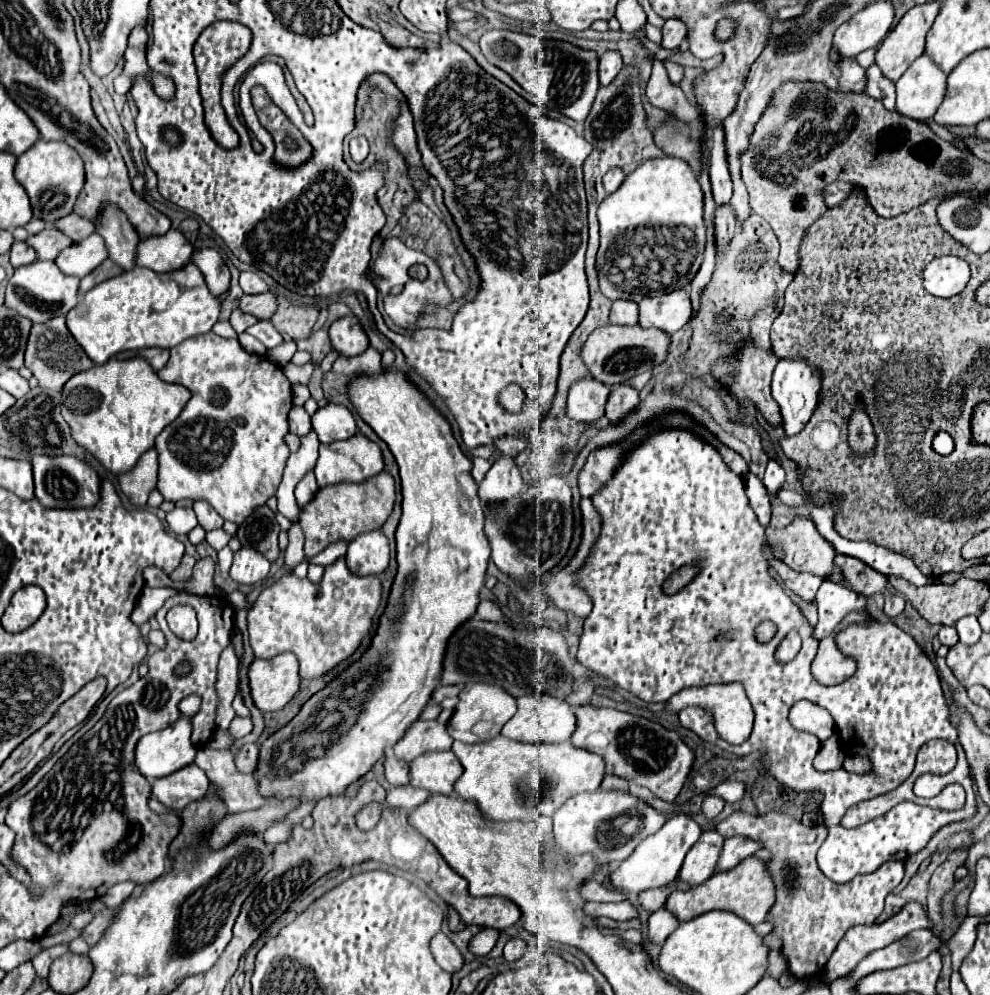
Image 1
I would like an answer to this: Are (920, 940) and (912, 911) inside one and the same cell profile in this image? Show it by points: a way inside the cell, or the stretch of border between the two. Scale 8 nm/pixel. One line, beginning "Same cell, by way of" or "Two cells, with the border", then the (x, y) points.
Two cells, with the border (849, 975), (854, 972), (854, 969), (857, 969), (857, 966), (870, 953), (887, 947), (890, 943), (905, 937), (913, 930), (933, 930)

